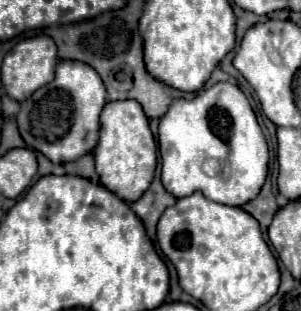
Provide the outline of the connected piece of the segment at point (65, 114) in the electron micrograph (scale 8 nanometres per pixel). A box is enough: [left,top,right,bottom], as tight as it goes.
[16,60,106,164]

